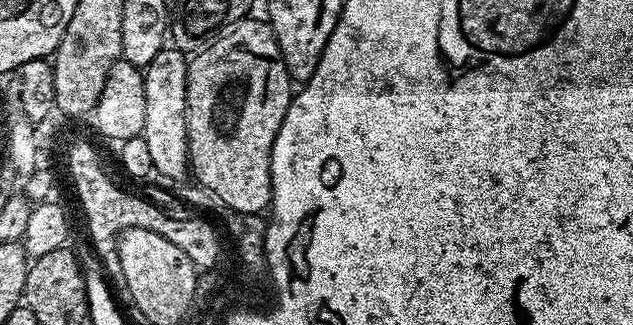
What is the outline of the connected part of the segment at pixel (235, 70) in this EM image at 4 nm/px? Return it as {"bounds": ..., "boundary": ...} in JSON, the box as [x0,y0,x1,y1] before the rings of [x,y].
{"bounds":[186,19,294,215],"boundary":[[[245,19],[235,22],[225,32],[229,32],[225,37],[217,36],[211,44],[195,54],[188,63],[188,82],[186,83],[186,135],[188,136],[188,163],[191,176],[196,176],[193,177],[195,184],[214,191],[219,199],[222,199],[234,211],[243,215],[247,213],[263,214],[272,204],[272,148],[274,147],[274,139],[278,139],[278,131],[282,127],[282,119],[286,119],[286,111],[290,107],[294,96],[294,84],[287,75],[286,65],[280,54],[274,31],[267,20],[252,20]]]}

